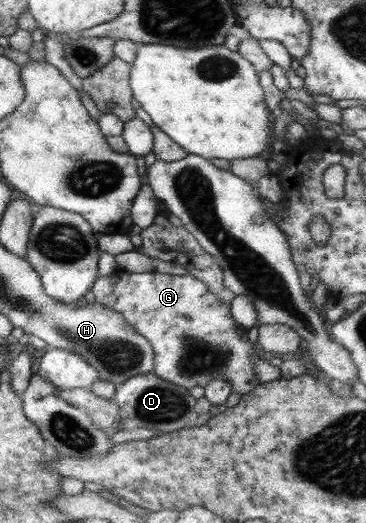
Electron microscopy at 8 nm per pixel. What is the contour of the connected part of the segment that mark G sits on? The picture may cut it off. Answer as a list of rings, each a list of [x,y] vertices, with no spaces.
[[[117,269],[108,276],[96,278],[91,287],[95,301],[117,311],[134,329],[140,333],[154,349],[153,375],[186,389],[196,385],[206,387],[212,380],[230,382],[231,393],[246,395],[258,384],[254,375],[254,349],[247,335],[238,335],[237,323],[234,321],[228,304],[221,302],[207,285],[193,275],[182,273],[128,273]]]

